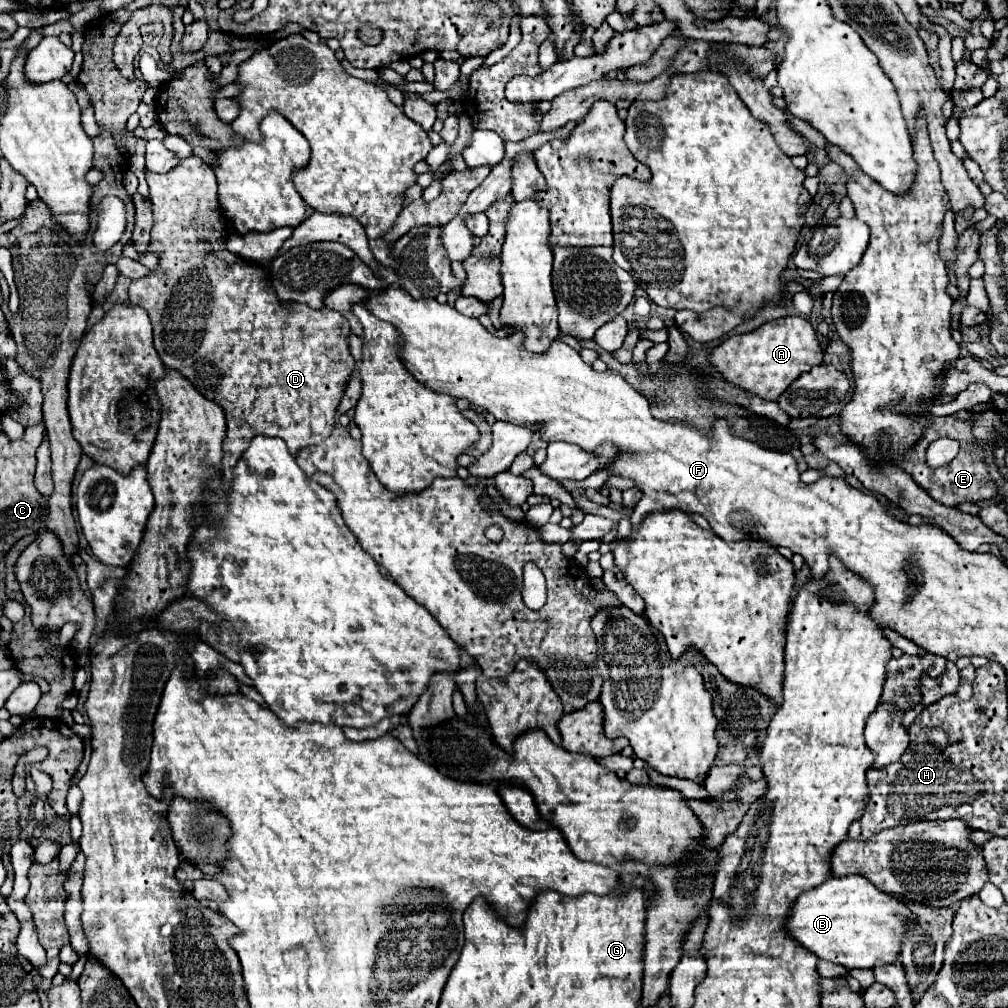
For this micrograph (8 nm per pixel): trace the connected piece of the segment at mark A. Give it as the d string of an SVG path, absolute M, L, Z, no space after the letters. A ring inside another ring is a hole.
M798 315L768 321L750 333L732 335L710 355L710 363L726 377L726 381L754 391L766 401L776 401L794 379L822 361L824 351L814 327L808 319Z

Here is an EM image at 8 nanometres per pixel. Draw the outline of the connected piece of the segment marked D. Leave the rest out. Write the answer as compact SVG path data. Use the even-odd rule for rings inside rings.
M188 157L188 159L184 159L184 161L180 161L172 171L168 171L168 173L146 173L146 181L148 181L148 187L150 187L150 199L152 199L152 213L154 213L154 227L152 227L152 237L150 237L150 245L148 245L148 251L146 253L156 253L158 255L158 267L156 269L150 269L150 273L146 275L146 277L142 277L142 279L136 279L136 281L132 281L132 285L130 285L130 303L134 303L134 305L142 305L146 311L148 311L148 315L150 315L150 321L152 321L152 327L154 327L154 347L156 347L156 351L158 351L158 355L160 355L160 359L162 359L162 363L166 365L166 367L170 367L170 369L176 369L176 371L180 371L184 377L188 377L188 381L192 381L192 385L200 391L200 393L206 393L206 397L208 399L212 399L212 401L216 401L216 403L220 403L220 407L224 409L224 413L226 413L226 439L222 441L222 451L224 451L224 455L222 455L222 473L224 473L224 479L226 479L226 485L228 485L228 481L232 479L232 465L236 465L236 461L240 459L240 453L244 453L244 449L248 449L248 441L256 435L256 433L264 433L264 435L270 435L270 437L280 437L286 445L288 445L288 449L290 449L290 453L292 455L296 455L298 451L300 451L300 447L306 447L306 445L316 445L316 443L322 443L324 439L328 439L328 435L332 433L332 427L334 427L334 421L336 421L336 405L340 403L340 397L342 397L342 393L344 393L344 381L348 381L348 377L350 377L350 373L352 373L352 369L354 369L354 359L352 359L352 355L350 355L350 351L348 351L348 335L350 335L350 325L348 325L348 321L338 313L338 311L332 311L332 309L328 309L328 307L324 307L324 309L312 309L312 307L308 307L308 305L300 305L300 303L282 303L278 297L276 297L276 291L274 291L274 287L272 287L272 281L270 281L270 273L268 273L268 269L262 265L262 263L252 263L252 261L244 261L242 257L238 257L236 253L232 253L232 251L228 251L226 249L226 241L228 241L228 235L230 235L230 231L228 231L228 223L226 223L226 217L224 217L224 213L222 213L222 209L220 209L220 205L218 205L218 193L216 193L216 177L214 177L214 173L212 173L212 169L202 161L202 159L198 159L198 157Z

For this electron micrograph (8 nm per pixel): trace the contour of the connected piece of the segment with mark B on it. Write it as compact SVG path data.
M860 875L830 877L822 885L804 891L792 903L786 933L816 957L848 969L872 969L880 963L896 963L904 923L914 919L896 897L878 891Z

